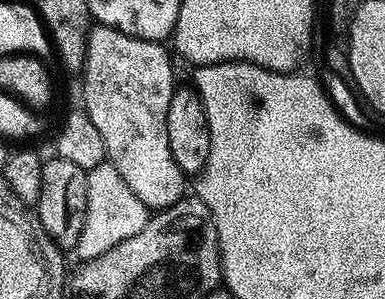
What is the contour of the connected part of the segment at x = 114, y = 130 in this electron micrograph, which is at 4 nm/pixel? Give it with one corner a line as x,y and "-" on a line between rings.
94,23
85,38
85,69
81,72
83,111
95,124
95,130
99,130
99,138
103,138
108,163
119,170
135,198
150,210
169,208
187,192
187,177
175,166
167,146
167,106
175,91
169,56
170,49
164,43
140,40
106,24

